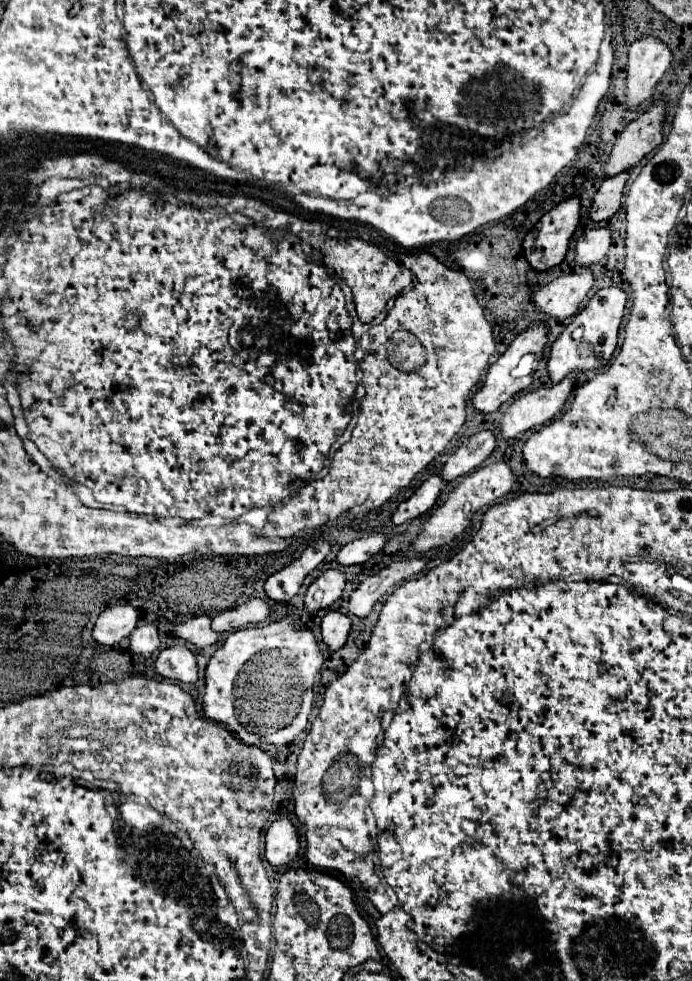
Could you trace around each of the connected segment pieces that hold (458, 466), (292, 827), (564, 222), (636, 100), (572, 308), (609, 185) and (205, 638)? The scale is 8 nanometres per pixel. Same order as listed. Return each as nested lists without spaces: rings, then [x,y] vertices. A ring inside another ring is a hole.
[[[482,430],[478,434],[472,434],[446,460],[440,476],[444,476],[444,480],[448,480],[448,482],[452,482],[460,476],[466,476],[468,472],[478,468],[494,452],[494,448],[496,448],[496,436],[492,430]]]
[[[280,816],[266,830],[264,856],[272,866],[286,866],[294,860],[300,848],[300,834],[296,824],[288,816]]]
[[[578,196],[566,198],[556,208],[546,212],[538,220],[538,224],[526,234],[522,248],[524,248],[524,254],[526,254],[526,258],[528,258],[528,262],[534,270],[550,270],[550,268],[554,268],[556,264],[560,264],[564,260],[564,256],[568,252],[570,238],[574,236],[574,232],[580,226],[580,208],[582,208],[582,202],[580,202]]]
[[[642,36],[630,46],[626,68],[626,104],[640,106],[652,98],[654,86],[672,64],[672,50],[660,38]]]
[[[576,268],[570,274],[562,274],[556,280],[542,286],[534,304],[540,312],[554,320],[564,320],[574,316],[580,308],[580,302],[586,298],[594,284],[594,274],[590,268]]]
[[[624,170],[624,174],[616,174],[602,182],[598,194],[594,196],[594,204],[592,204],[592,212],[590,212],[590,218],[594,222],[608,220],[620,210],[622,192],[624,192],[628,176],[630,176],[630,170]]]
[[[196,616],[196,618],[190,618],[182,624],[178,624],[174,628],[174,634],[180,636],[182,640],[194,644],[196,648],[208,648],[212,644],[218,642],[218,634],[214,634],[212,630],[212,618],[210,616]]]

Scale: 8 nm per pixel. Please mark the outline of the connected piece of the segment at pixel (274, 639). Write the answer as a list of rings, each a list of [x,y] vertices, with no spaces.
[[[282,618],[268,626],[260,624],[230,632],[224,640],[224,646],[214,652],[206,666],[208,690],[204,694],[204,714],[210,720],[228,724],[228,730],[246,744],[290,744],[308,724],[308,716],[314,702],[314,682],[316,676],[322,672],[322,666],[324,654],[320,642],[308,628],[308,624]]]

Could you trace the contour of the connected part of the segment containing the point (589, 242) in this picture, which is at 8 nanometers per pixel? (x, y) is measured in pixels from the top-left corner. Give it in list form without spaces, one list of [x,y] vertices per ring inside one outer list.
[[[596,226],[586,230],[576,242],[576,262],[578,266],[592,266],[600,262],[610,248],[610,230],[606,226]]]

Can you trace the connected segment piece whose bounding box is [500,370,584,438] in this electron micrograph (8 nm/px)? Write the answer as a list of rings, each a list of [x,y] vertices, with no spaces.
[[[574,370],[568,378],[554,384],[552,388],[540,388],[516,398],[502,418],[500,434],[504,438],[516,438],[534,426],[548,424],[566,404],[574,384],[584,376],[584,372]]]

